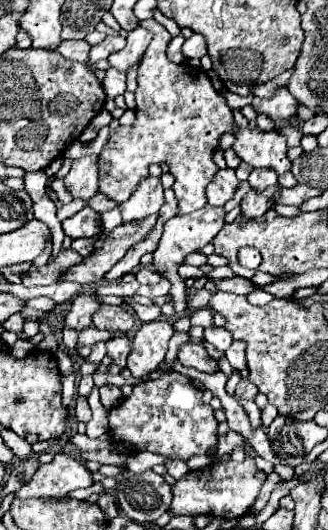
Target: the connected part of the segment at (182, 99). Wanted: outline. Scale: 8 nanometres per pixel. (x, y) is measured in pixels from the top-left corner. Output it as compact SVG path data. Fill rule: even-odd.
M143 20L141 26L153 32L153 40L137 68L137 120L131 130L111 132L111 142L99 156L103 160L99 192L115 202L125 202L149 176L149 166L165 162L175 176L173 192L179 200L177 214L181 216L207 204L205 188L217 172L213 152L219 138L233 128L233 112L213 88L205 70L189 64L173 64L167 58L171 34L157 20Z

